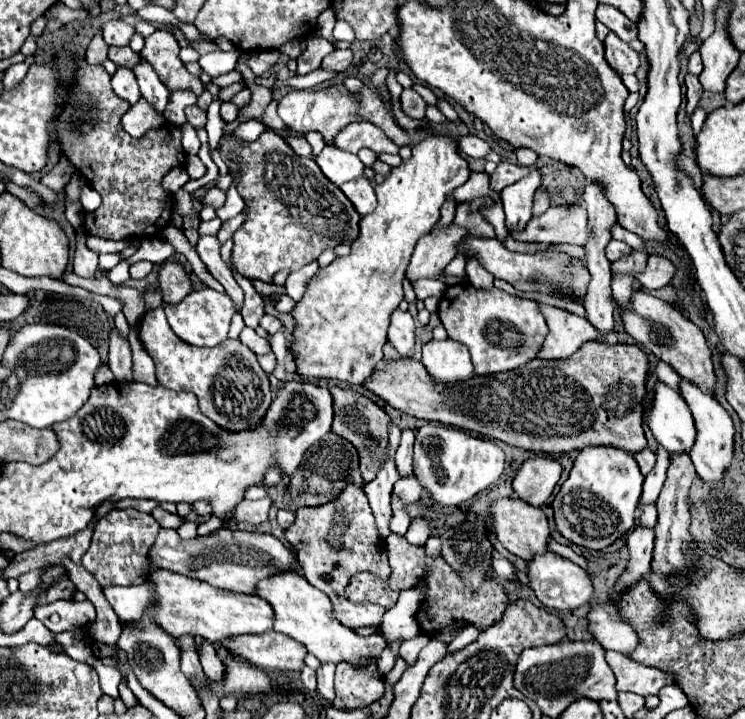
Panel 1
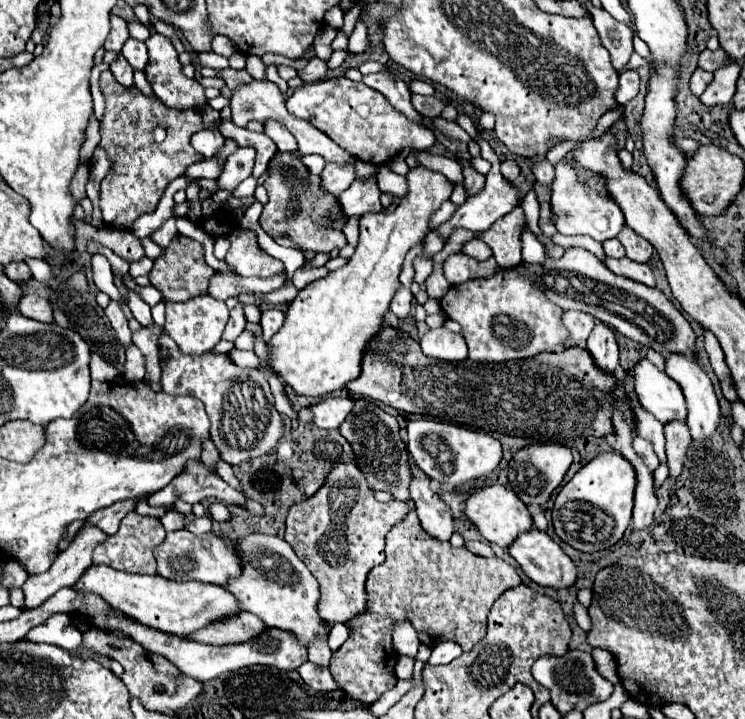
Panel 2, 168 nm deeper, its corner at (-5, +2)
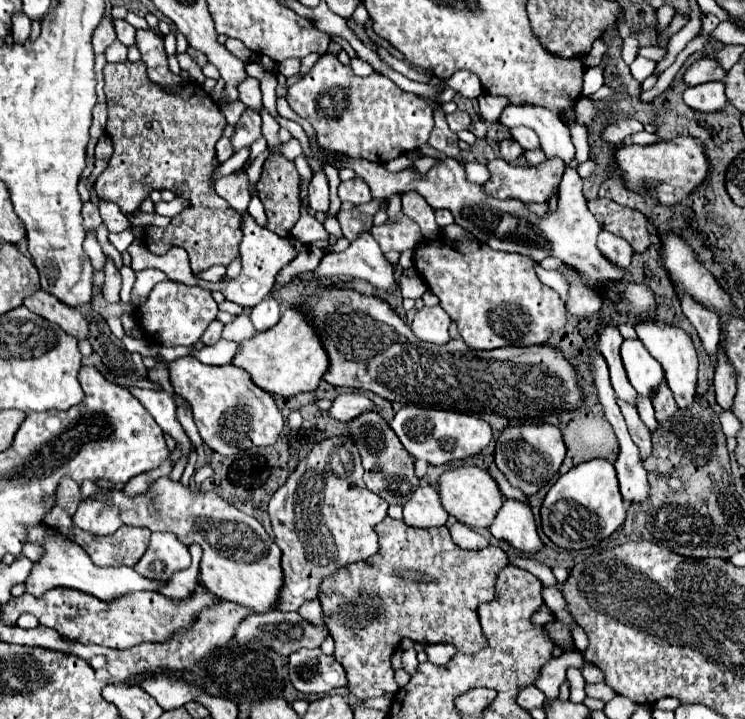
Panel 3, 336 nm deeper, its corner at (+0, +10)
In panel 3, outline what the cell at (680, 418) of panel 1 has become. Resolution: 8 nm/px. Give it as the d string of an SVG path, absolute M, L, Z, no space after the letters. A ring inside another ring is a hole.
M624 339L620 347L620 357L628 375L630 385L646 397L652 397L658 385L664 381L664 371L660 369L660 363L654 361L654 357L640 345L638 339Z

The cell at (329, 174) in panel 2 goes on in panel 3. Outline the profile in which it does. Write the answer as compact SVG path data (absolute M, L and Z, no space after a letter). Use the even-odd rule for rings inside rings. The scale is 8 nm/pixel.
M322 171L316 173L312 177L312 181L310 181L308 203L310 203L310 209L328 213L328 205L330 205L330 199L328 199L328 181L326 181L326 175Z

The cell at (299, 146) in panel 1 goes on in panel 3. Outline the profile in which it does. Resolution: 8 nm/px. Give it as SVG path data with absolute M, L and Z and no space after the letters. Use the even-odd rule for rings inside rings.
M252 77L244 79L244 83L240 83L238 91L240 91L240 101L246 107L254 107L256 111L260 111L260 107L262 107L262 93L260 93L258 79L252 79Z

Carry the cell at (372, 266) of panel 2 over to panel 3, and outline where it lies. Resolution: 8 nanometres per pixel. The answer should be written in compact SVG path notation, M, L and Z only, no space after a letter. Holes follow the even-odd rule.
M296 307L284 309L280 321L272 329L256 333L252 339L240 343L232 363L244 369L252 377L254 385L280 397L314 391L322 381L322 375L328 371L328 357L320 345L320 339L302 309Z

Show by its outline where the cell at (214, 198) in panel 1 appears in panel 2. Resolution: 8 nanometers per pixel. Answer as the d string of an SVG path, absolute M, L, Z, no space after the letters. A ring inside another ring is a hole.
M251 147L237 149L233 155L229 155L221 177L217 179L219 189L235 191L235 187L237 187L243 179L247 179L247 177L251 175L253 161L255 161L255 149L251 149Z

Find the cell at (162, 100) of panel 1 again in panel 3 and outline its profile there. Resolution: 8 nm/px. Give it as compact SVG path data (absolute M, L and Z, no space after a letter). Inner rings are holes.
M114 19L114 29L116 29L116 35L118 35L118 41L122 41L126 47L134 45L136 29L130 23L126 23L124 19Z

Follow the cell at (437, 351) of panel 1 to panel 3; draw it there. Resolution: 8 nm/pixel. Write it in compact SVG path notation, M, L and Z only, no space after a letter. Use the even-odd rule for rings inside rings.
M436 305L436 307L422 307L416 311L416 317L412 321L412 331L418 339L428 341L428 343L448 343L450 327L450 317L448 313Z

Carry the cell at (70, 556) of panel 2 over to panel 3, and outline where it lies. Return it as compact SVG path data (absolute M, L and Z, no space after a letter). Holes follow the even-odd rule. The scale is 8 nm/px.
M160 477L140 495L130 497L124 491L110 489L108 499L82 499L72 517L74 525L94 535L110 535L122 525L174 533L186 547L192 543L202 547L200 579L212 595L250 607L256 613L266 613L276 605L282 587L282 551L254 517L238 511L218 493L190 489L190 485Z

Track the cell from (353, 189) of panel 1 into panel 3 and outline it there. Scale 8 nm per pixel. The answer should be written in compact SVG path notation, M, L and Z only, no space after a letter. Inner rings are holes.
M354 177L354 179L350 179L350 181L340 183L340 187L338 187L338 197L340 197L342 201L350 201L350 203L356 203L356 205L368 203L368 201L372 199L370 189L368 189L368 185L366 185L366 181L364 181L362 177Z

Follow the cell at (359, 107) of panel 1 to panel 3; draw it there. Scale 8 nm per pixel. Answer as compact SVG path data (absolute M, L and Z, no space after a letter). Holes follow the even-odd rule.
M324 53L306 77L288 87L286 101L294 113L312 123L322 149L382 165L420 149L434 127L432 105L426 99L402 91L380 73L356 77L350 65L342 65L332 53Z

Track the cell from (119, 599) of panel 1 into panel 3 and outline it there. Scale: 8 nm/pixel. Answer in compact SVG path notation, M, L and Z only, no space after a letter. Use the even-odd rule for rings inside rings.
M38 525L36 529L28 529L28 541L26 543L36 543L42 545L44 553L38 561L34 561L32 571L26 579L26 591L34 597L40 597L44 591L52 589L52 587L70 587L70 589L78 589L84 593L90 593L102 601L110 601L116 599L124 593L132 593L132 591L156 591L160 589L164 583L160 581L150 581L142 575L138 575L132 567L112 567L112 569L102 569L92 565L90 557L86 555L86 551L82 547L78 547L76 543L66 541L62 535L48 535L44 525Z

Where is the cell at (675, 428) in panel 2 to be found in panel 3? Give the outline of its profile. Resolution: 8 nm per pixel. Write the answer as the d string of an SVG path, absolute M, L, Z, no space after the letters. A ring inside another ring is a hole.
M662 381L662 385L656 389L656 393L652 395L652 405L654 405L654 409L656 409L656 419L662 423L662 421L666 421L676 409L678 409L678 405L676 405L676 401L674 401L674 395L672 395L672 391L668 389L668 385L666 385L666 381Z

